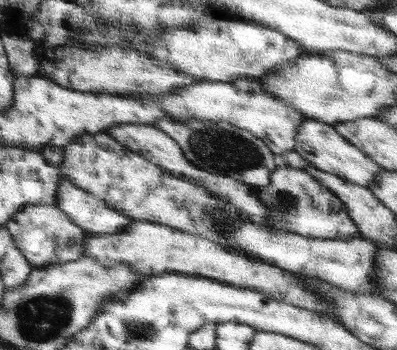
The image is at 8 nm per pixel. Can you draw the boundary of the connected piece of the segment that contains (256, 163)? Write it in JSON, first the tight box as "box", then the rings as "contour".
{"box":[156,116,278,186],"contour":[[[165,116],[156,121],[159,130],[165,131],[181,146],[183,154],[197,167],[217,175],[223,175],[247,184],[267,186],[272,172],[278,167],[273,158],[275,154],[253,133],[242,129],[225,120],[213,122],[207,118],[189,118],[180,122]]]}

